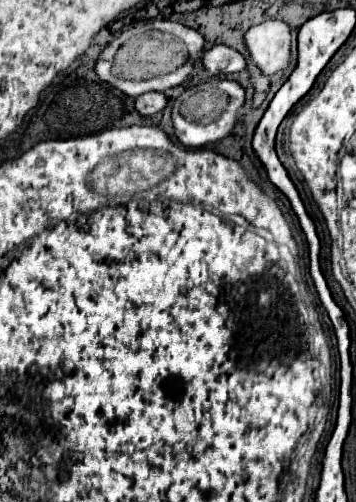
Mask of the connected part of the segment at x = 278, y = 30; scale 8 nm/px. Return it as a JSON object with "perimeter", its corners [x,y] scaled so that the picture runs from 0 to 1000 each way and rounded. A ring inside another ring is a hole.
{"perimeter":[[[781,38],[742,42],[691,66],[691,90],[708,118],[747,149],[770,149],[815,129],[820,66],[815,50]]]}

